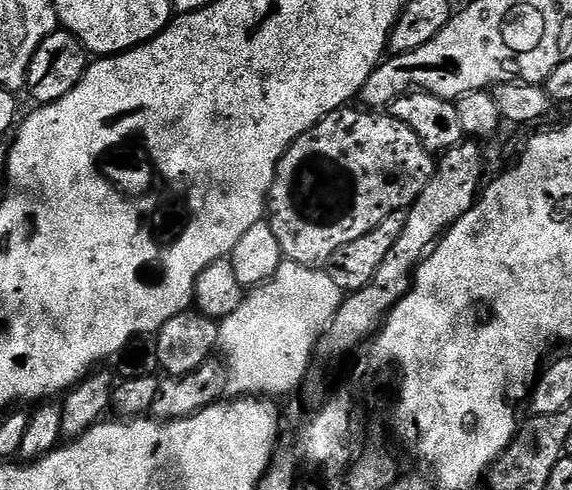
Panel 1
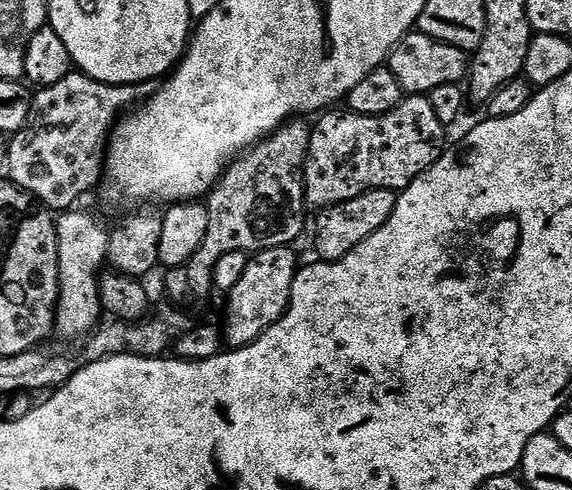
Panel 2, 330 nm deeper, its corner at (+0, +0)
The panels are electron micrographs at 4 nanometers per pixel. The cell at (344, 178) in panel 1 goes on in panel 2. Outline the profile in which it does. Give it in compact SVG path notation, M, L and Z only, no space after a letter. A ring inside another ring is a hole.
M409 95L401 100L397 108L381 116L363 116L349 111L345 111L343 115L339 116L336 110L328 110L317 119L321 120L316 125L311 125L304 163L304 203L309 209L329 208L338 202L358 198L358 194L366 194L379 188L409 188L446 151L445 125L438 122L427 95Z

